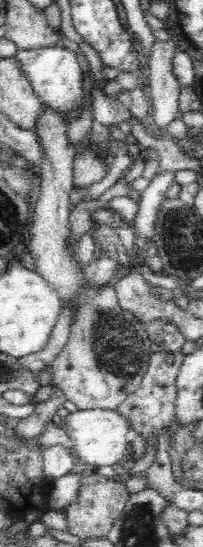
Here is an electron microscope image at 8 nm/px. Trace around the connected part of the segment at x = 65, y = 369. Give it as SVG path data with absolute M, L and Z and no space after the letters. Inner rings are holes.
M44 107L42 108L42 113L40 113L40 119L38 121L36 121L36 129L34 129L33 133L36 134L36 137L38 137L38 140L40 140L40 144L42 144L42 158L44 158L44 161L42 161L42 165L39 165L37 168L40 171L40 192L42 193L38 193L38 203L36 203L36 209L34 209L34 225L32 225L31 228L31 240L30 240L30 245L29 245L29 250L30 250L30 254L32 257L34 257L34 263L36 263L36 271L38 271L38 274L40 274L46 281L48 281L48 283L56 290L56 292L58 292L58 296L60 296L60 299L62 301L61 303L61 307L68 307L68 308L72 308L72 325L69 326L69 338L68 341L66 342L66 345L60 350L60 353L51 361L50 363L50 367L49 367L49 371L52 372L52 375L50 375L50 378L52 378L52 384L54 386L58 386L59 389L64 390L64 394L66 395L67 401L71 401L72 403L76 404L76 407L78 410L88 410L88 409L96 409L96 408L100 408L100 409L108 409L108 410L116 410L118 406L120 406L126 398L128 398L130 395L132 395L132 393L135 393L135 391L138 389L138 387L140 387L141 381L144 379L144 374L146 373L146 370L148 369L148 357L149 354L151 354L153 351L151 350L151 343L150 343L150 338L148 337L148 332L146 331L145 328L145 324L143 322L141 322L133 313L130 313L128 311L124 311L119 304L114 286L113 286L113 282L108 283L106 285L100 285L100 286L94 286L90 284L90 281L87 281L86 277L82 277L82 269L78 269L78 267L76 267L76 259L78 259L78 254L77 257L74 257L74 253L72 253L72 251L66 251L66 249L64 249L64 241L66 241L66 235L68 235L68 215L71 211L71 207L69 206L69 196L70 196L70 191L72 191L72 189L74 189L74 179L73 179L73 169L74 169L74 161L75 161L75 150L73 149L73 147L71 147L70 141L69 141L69 130L71 129L71 127L69 127L69 123L67 123L67 113L54 113L52 111L52 108L48 108L48 107Z

